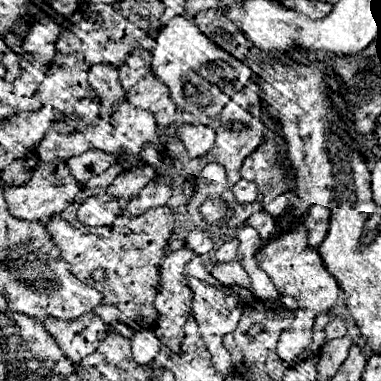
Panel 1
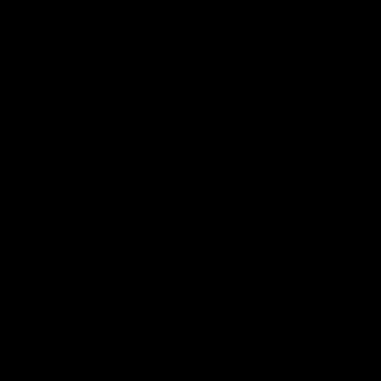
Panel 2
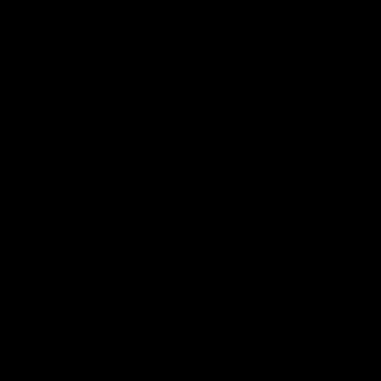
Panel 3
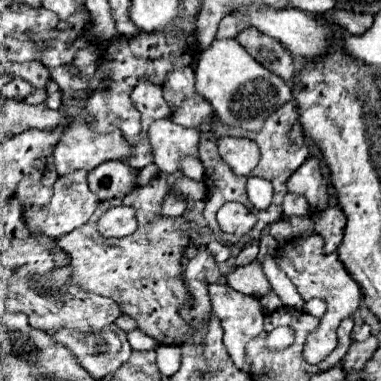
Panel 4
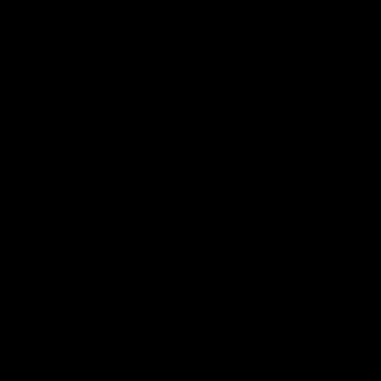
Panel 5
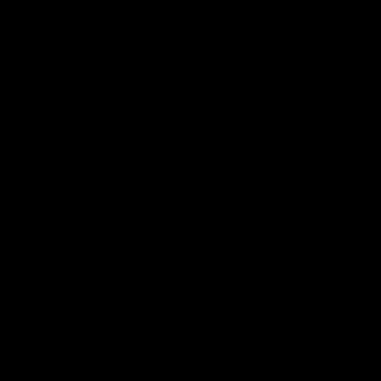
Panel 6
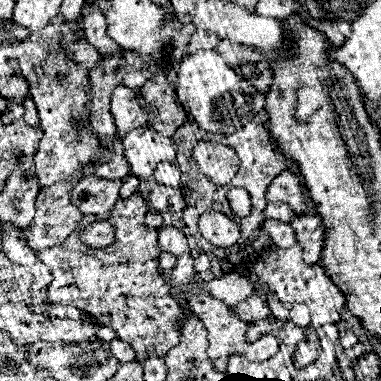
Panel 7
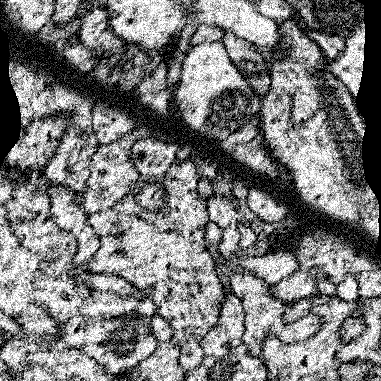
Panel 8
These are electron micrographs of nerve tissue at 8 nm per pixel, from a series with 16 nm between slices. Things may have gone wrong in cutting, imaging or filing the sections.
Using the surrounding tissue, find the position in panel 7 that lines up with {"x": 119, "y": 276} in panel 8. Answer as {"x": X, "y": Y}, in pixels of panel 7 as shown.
{"x": 75, "y": 306}

